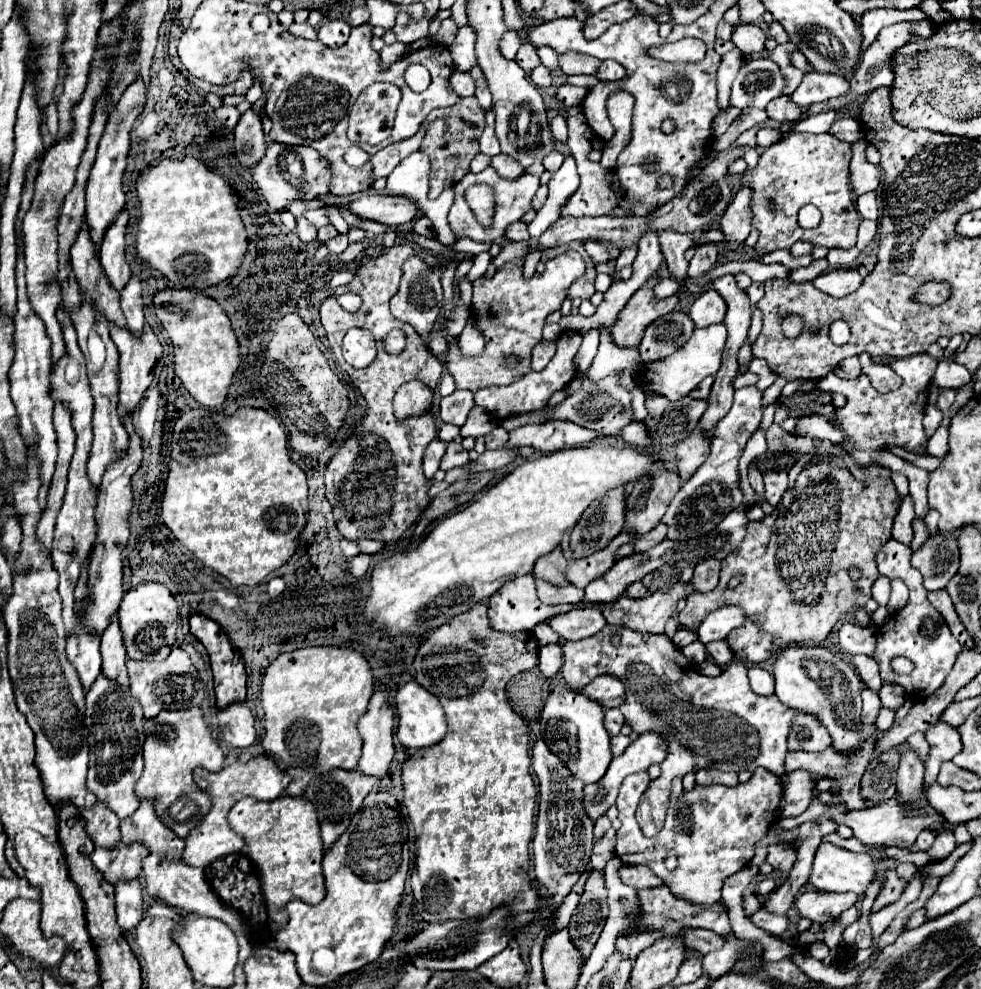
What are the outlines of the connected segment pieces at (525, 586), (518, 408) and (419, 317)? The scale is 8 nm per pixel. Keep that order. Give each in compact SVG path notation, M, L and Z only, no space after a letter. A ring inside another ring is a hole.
M531 574L514 578L512 582L506 582L496 594L490 596L488 600L488 618L490 618L490 626L494 630L506 632L506 634L514 634L514 632L528 632L532 630L536 624L540 624L544 618L550 618L552 614L562 614L564 610L574 610L576 606L546 606L538 600L536 596L535 577ZM536 602L536 610L526 610Z
M562 332L560 334L560 340L558 340L558 352L556 356L548 362L548 366L544 368L544 372L534 372L530 370L528 374L524 374L524 378L520 378L518 382L514 384L508 384L508 386L488 386L488 388L482 388L474 394L474 402L478 406L482 406L486 412L490 412L492 416L496 418L508 418L508 416L514 416L514 414L526 414L526 412L534 412L534 410L540 410L546 406L548 398L556 392L556 390L562 390L566 388L566 384L574 378L576 374L576 364L574 364L574 356L580 348L580 342L582 342L582 336L576 334L576 332Z
M412 256L404 264L404 276L402 276L400 290L390 300L390 310L392 310L394 318L398 318L400 322L412 324L414 330L420 334L420 338L424 342L428 342L430 340L430 332L434 330L436 318L440 314L440 306L442 306L442 286L440 286L440 274L438 274L438 270L432 270L420 258Z

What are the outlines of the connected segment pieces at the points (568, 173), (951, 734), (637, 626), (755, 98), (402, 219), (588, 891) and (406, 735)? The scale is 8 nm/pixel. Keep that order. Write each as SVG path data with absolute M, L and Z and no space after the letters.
M564 158L564 164L556 174L552 174L548 182L548 200L540 208L542 214L546 216L546 226L550 226L560 218L562 206L578 190L578 186L580 186L580 176L576 172L576 162L574 158Z
M944 722L930 726L924 734L930 744L928 760L925 762L924 782L926 785L930 785L932 782L936 782L940 766L944 762L952 760L962 750L962 742L960 742L958 730L950 728Z
M678 582L670 592L656 592L642 600L628 596L618 598L612 606L602 606L602 614L608 624L628 626L640 632L664 634L664 624L676 612L676 604L694 592L692 582Z
M760 58L746 62L732 84L730 104L736 108L766 108L770 100L782 94L782 88L784 78L772 60Z
M364 194L360 200L348 204L348 208L362 218L376 220L386 226L402 226L420 216L418 206L410 198L392 194Z
M596 870L590 872L580 904L576 906L572 918L570 918L570 926L568 932L572 936L572 940L576 942L576 946L580 946L580 952L584 956L588 956L604 928L604 922L608 918L608 890L604 884L604 876Z
M410 680L398 688L396 694L396 710L398 710L398 728L396 736L408 750L420 750L426 746L438 744L446 736L446 716L434 694L424 690L418 682Z

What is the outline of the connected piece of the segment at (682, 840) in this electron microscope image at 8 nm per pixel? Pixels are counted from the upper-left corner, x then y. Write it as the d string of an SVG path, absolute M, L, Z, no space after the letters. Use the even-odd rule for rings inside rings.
M758 768L752 778L746 782L746 784L738 784L734 788L730 786L720 786L720 784L712 784L712 786L694 786L694 790L690 792L682 792L680 796L670 796L670 806L668 806L668 814L666 814L666 824L664 828L660 830L658 836L654 838L644 838L642 842L638 840L638 846L634 846L634 836L632 836L632 822L636 822L634 818L634 812L636 812L636 806L638 806L638 800L640 796L646 792L650 784L650 776L648 772L636 772L632 776L628 776L622 786L620 786L620 794L618 794L618 800L616 800L616 806L620 810L618 818L622 820L622 828L616 832L618 834L618 840L616 840L616 854L620 856L622 862L628 864L628 856L632 856L634 852L644 852L648 862L646 864L664 864L664 854L666 850L674 850L676 852L676 858L678 858L678 868L674 872L668 872L666 876L660 876L664 878L664 882L668 882L672 894L676 894L678 898L684 898L692 904L712 904L716 900L720 900L720 888L722 888L722 882L736 874L738 870L742 870L744 866L748 866L748 862L752 860L754 856L754 844L760 842L768 828L778 820L778 804L782 800L782 780L778 776L774 776L772 772L764 770L764 768ZM624 838L624 844L620 848L620 840Z

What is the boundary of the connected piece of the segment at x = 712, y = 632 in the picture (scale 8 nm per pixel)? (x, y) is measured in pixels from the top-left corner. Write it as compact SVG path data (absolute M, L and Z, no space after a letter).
M736 606L720 608L720 610L708 614L708 618L700 624L700 628L698 628L700 642L708 644L708 642L724 640L730 634L730 630L734 630L742 624L744 624L744 614L740 608L736 608Z

